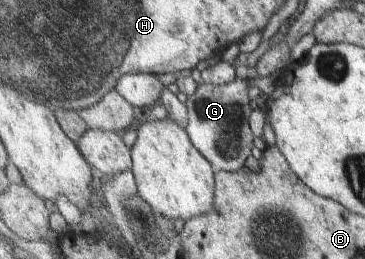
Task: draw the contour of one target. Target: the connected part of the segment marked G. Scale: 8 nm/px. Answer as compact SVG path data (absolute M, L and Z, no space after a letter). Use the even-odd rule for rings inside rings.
M237 77L222 85L201 83L195 93L186 99L190 120L186 131L215 170L238 171L245 166L245 160L253 150L254 136L248 126L252 110L249 84L245 80Z

